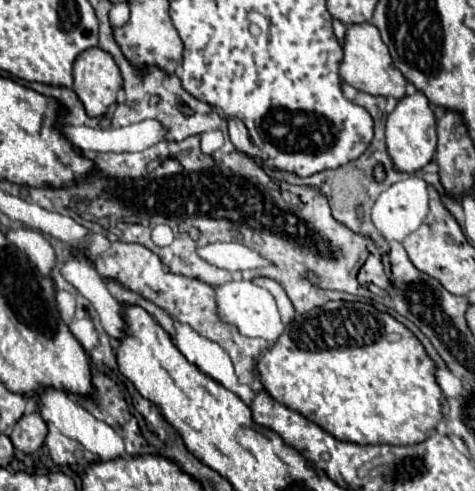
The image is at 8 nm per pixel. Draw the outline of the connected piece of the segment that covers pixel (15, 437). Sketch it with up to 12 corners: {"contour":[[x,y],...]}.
{"contour":[[40,413],[22,415],[10,431],[18,451],[34,453],[46,439]]}

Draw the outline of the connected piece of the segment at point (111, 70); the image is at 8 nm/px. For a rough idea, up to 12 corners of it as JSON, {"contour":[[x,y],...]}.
{"contour":[[100,47],[74,61],[72,89],[90,117],[102,117],[122,87]]}

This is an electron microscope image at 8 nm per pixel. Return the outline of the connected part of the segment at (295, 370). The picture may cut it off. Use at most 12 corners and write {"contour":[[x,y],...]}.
{"contour":[[370,303],[298,315],[264,389],[340,441],[414,445],[436,363]]}

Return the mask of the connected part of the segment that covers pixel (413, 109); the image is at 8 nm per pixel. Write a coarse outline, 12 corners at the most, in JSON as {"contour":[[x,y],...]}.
{"contour":[[422,91],[386,119],[396,169],[412,173],[436,155],[436,117]]}

